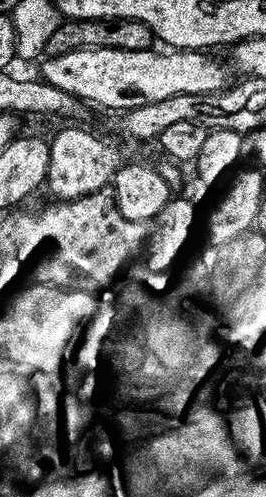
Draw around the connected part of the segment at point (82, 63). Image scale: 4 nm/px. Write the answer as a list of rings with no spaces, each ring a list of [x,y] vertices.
[[[92,47],[91,49],[79,49],[71,53],[63,53],[62,55],[54,55],[46,58],[45,64],[41,67],[39,72],[40,78],[46,83],[55,85],[55,89],[63,89],[63,93],[71,93],[76,99],[84,101],[86,104],[98,103],[101,107],[106,107],[109,111],[118,111],[124,113],[135,109],[139,105],[151,105],[155,101],[167,101],[167,97],[175,97],[176,95],[215,95],[219,91],[224,91],[226,87],[230,86],[231,78],[225,72],[225,67],[217,59],[212,59],[212,54],[206,53],[201,49],[165,49],[165,52],[150,49],[148,51],[128,51],[127,49],[103,49],[102,47]]]

